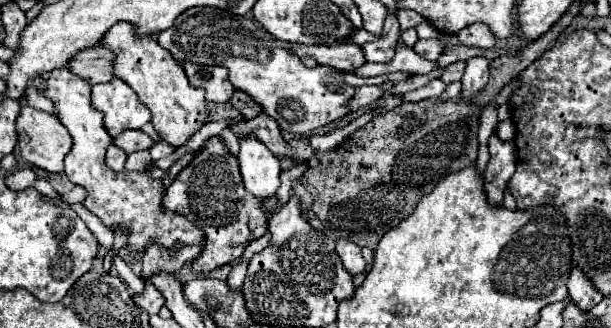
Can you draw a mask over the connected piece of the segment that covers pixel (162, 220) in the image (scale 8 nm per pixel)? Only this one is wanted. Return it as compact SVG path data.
M56 69L50 73L46 97L54 101L60 123L68 129L74 139L72 151L64 159L64 173L74 185L86 189L86 199L82 205L94 213L108 229L124 227L128 233L126 249L136 257L142 255L150 243L176 251L176 243L182 245L200 245L204 233L186 217L162 209L162 197L166 185L162 179L150 177L150 171L112 171L104 163L104 151L108 147L110 135L102 125L102 113L90 105L90 85L74 75L70 69Z

